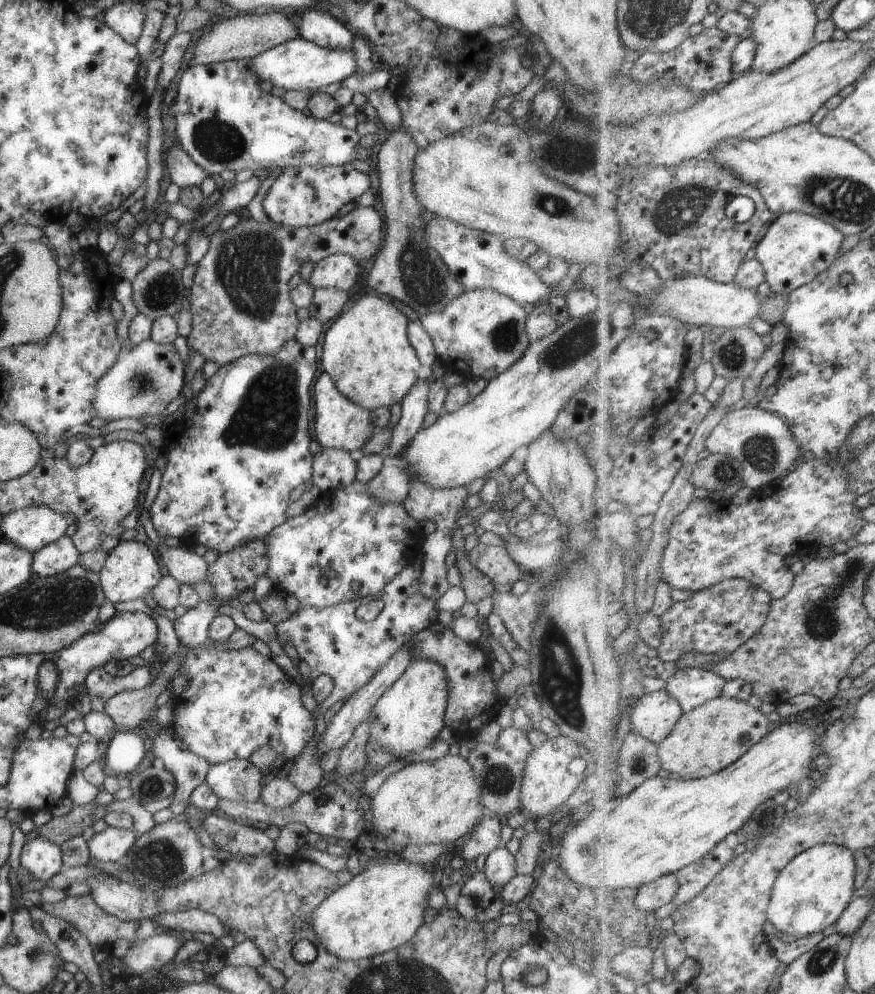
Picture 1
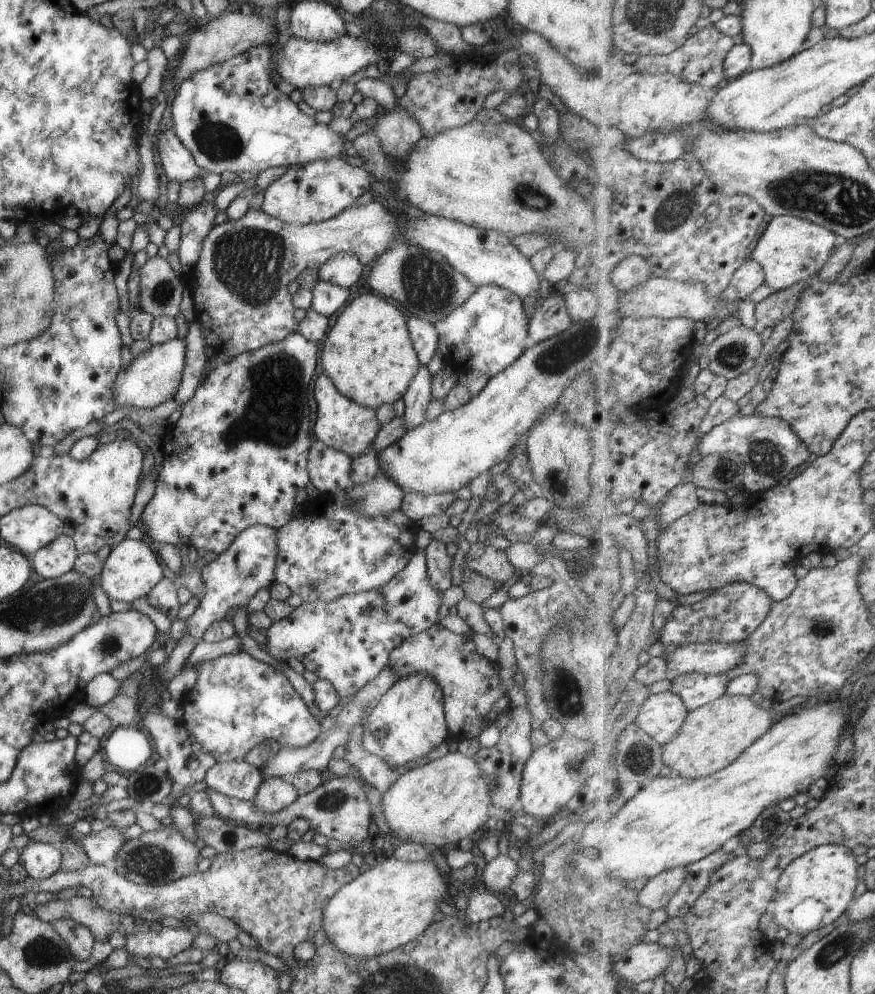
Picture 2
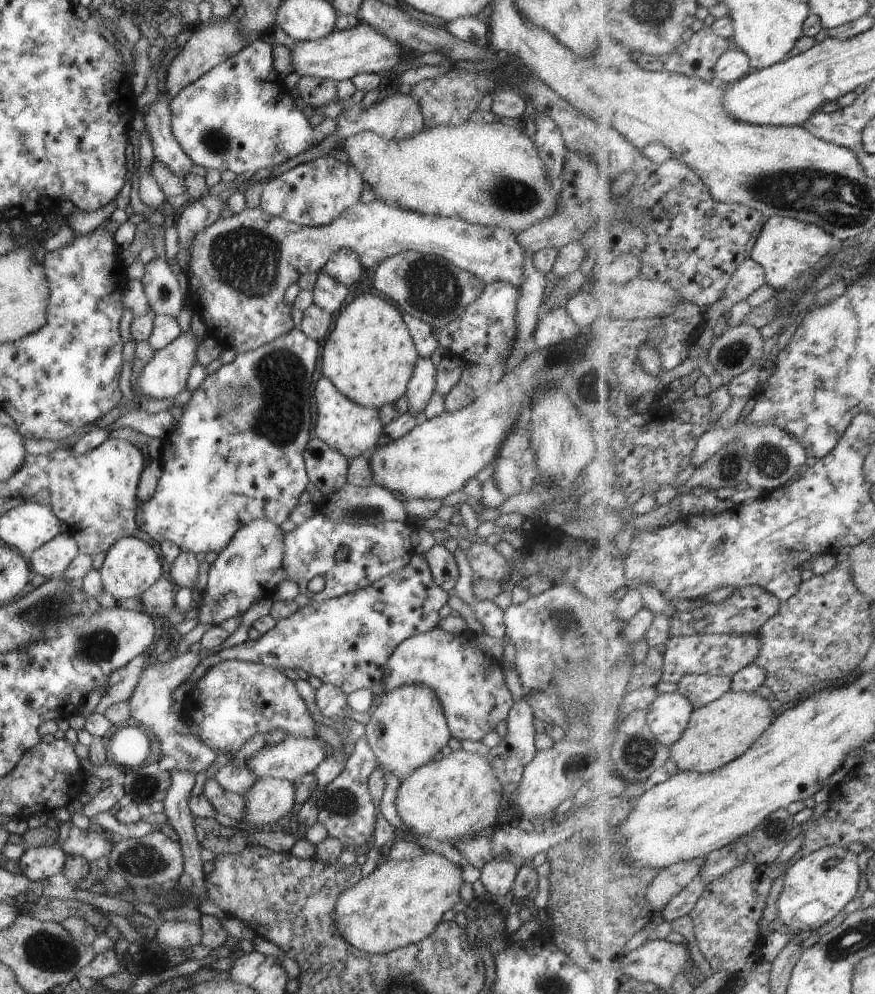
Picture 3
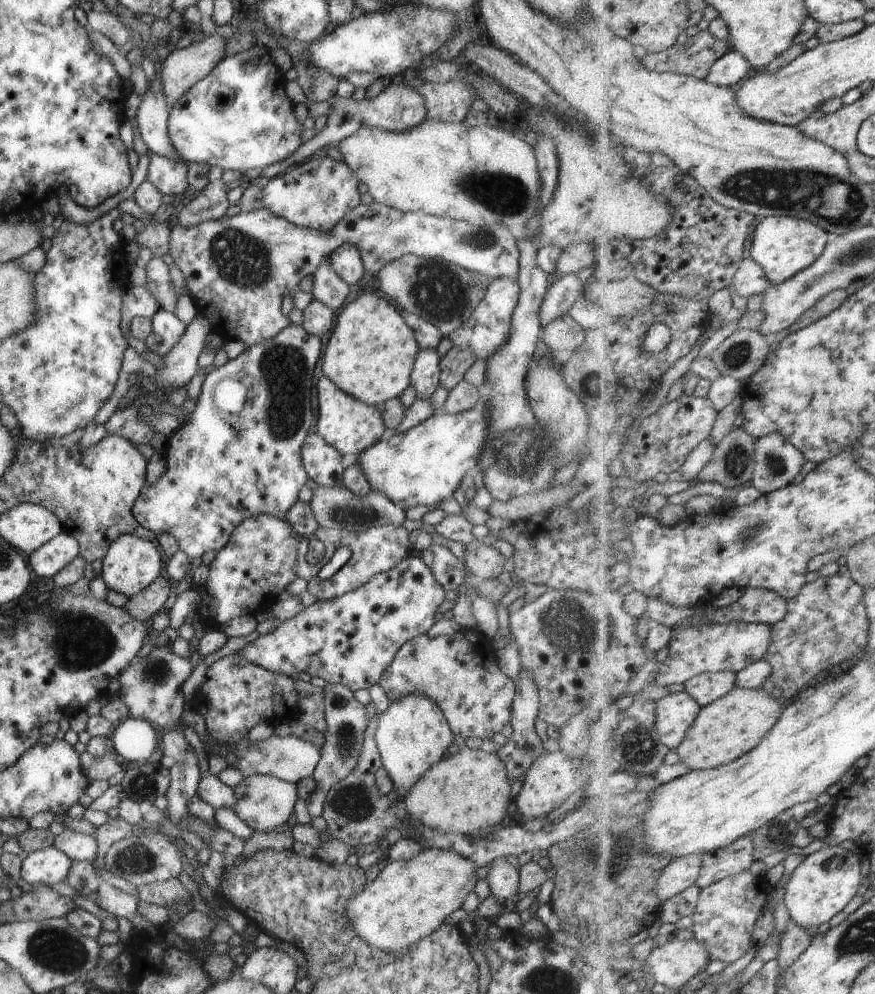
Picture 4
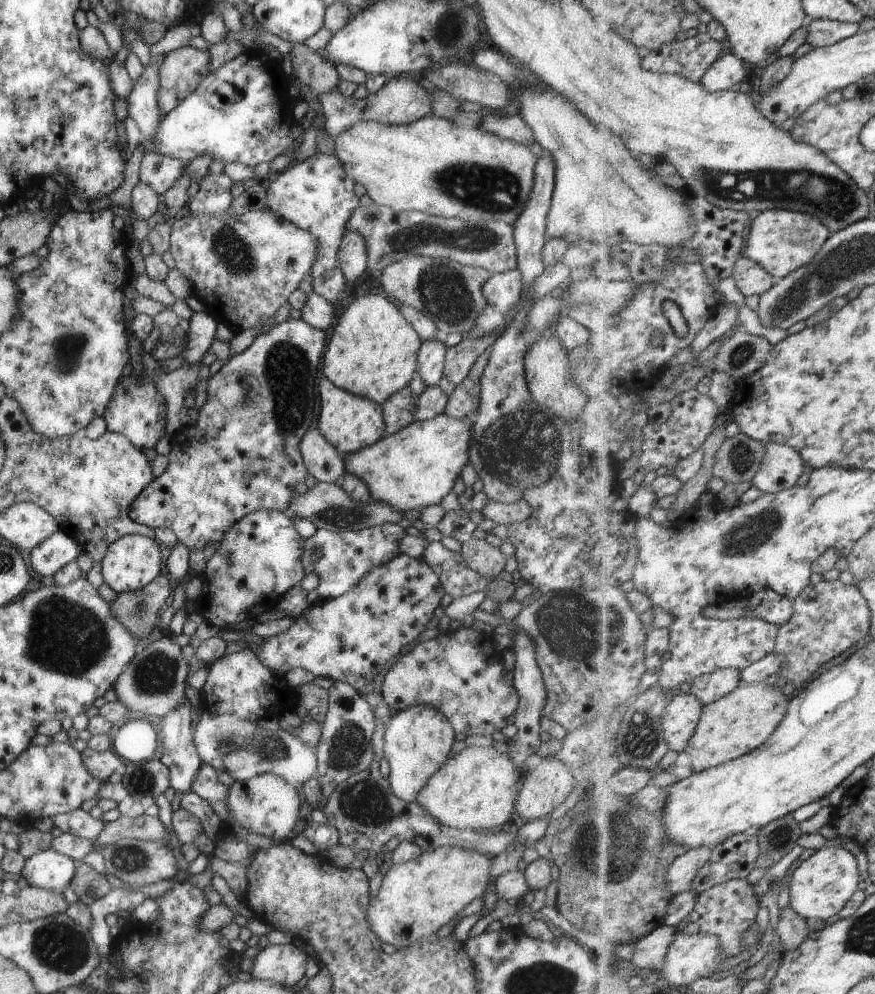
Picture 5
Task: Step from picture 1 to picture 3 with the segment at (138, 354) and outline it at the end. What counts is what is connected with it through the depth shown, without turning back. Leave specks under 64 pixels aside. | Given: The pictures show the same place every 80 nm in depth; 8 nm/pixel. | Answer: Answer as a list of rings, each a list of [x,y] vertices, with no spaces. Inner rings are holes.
[[[191,329],[181,332],[169,344],[154,351],[153,356],[143,366],[139,375],[135,377],[135,390],[153,398],[169,398],[175,396],[175,394],[186,386],[186,378],[194,363],[193,360],[197,347],[198,340]]]

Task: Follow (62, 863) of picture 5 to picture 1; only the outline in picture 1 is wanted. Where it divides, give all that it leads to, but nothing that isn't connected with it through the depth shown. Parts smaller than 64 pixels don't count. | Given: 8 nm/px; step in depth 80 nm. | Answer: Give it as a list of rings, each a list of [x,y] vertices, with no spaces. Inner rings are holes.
[[[39,836],[23,844],[19,861],[24,870],[43,881],[53,878],[62,866],[59,846]]]

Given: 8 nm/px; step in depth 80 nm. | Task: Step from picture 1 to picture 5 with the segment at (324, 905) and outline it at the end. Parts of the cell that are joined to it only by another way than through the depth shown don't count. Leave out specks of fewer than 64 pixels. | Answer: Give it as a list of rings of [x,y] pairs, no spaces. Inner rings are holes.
[[[444,846],[422,851],[419,856],[407,862],[392,864],[382,876],[377,894],[374,897],[370,896],[365,913],[365,926],[377,935],[379,943],[389,943],[397,949],[406,947],[422,937],[433,935],[443,924],[455,918],[471,900],[481,898],[487,881],[491,879],[488,870],[493,857],[477,849]]]

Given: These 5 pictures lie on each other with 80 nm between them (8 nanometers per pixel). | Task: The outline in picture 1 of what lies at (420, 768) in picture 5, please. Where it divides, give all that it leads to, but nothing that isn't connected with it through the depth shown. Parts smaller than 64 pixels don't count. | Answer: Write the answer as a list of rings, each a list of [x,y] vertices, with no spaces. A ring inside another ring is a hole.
[[[415,658],[401,676],[383,692],[369,714],[369,740],[379,742],[385,753],[403,759],[407,754],[429,747],[445,726],[447,674],[441,664],[429,658]]]

